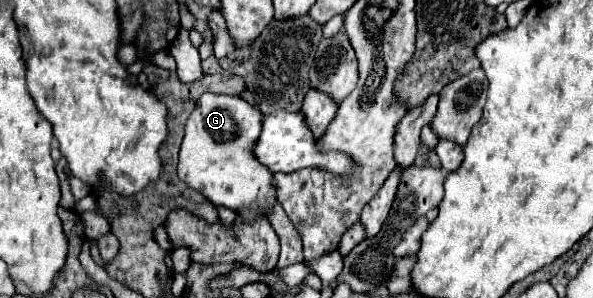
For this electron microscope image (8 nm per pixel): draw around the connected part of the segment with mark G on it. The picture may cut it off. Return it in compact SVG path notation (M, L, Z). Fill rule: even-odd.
M202 94L186 122L178 162L180 180L204 194L212 204L226 206L248 222L266 218L278 204L278 190L274 174L254 156L254 142L260 132L262 114L256 106L240 96Z

